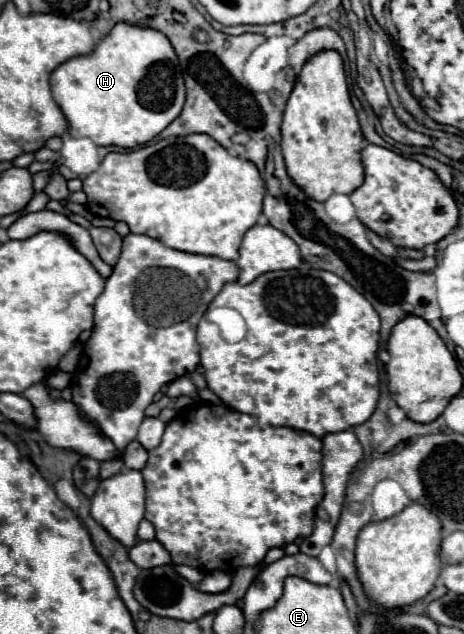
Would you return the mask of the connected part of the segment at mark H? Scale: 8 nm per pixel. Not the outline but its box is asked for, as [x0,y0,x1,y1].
[51,23,185,149]

